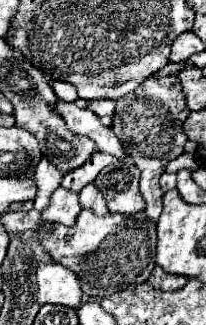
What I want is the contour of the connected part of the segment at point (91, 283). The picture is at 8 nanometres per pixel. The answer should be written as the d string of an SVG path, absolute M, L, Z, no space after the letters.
M82 209L74 227L42 223L38 237L56 263L80 277L86 297L104 299L130 285L146 283L156 267L156 221L150 221L144 211L134 215L106 213L98 217L90 209Z

